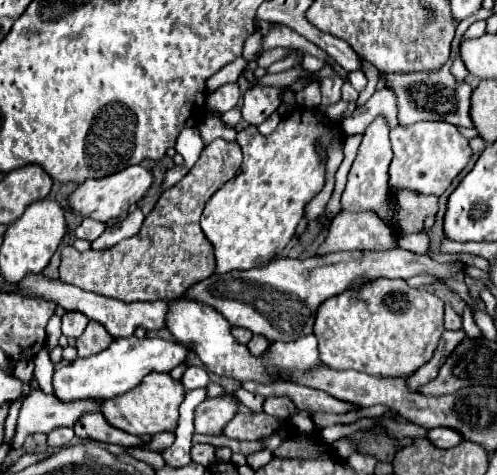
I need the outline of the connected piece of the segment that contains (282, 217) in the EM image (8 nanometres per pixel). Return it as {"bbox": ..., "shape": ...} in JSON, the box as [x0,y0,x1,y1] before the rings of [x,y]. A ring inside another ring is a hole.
{"bbox":[200,108,336,274],"shape":[[[296,108],[290,116],[280,120],[278,128],[270,136],[262,136],[256,130],[256,126],[248,126],[242,132],[238,132],[236,142],[244,154],[240,172],[206,202],[202,220],[200,220],[202,232],[214,248],[214,258],[216,258],[214,274],[226,274],[232,270],[250,270],[256,266],[264,266],[278,252],[286,248],[286,244],[294,236],[296,224],[300,222],[304,214],[304,206],[324,186],[324,162],[316,154],[314,142],[322,140],[324,144],[328,144],[328,140],[334,134],[336,134],[336,128],[328,124],[328,120],[324,118],[320,110],[306,110],[306,108]]]}

